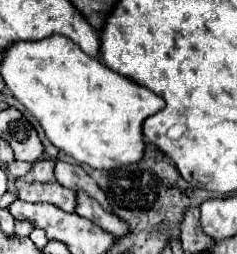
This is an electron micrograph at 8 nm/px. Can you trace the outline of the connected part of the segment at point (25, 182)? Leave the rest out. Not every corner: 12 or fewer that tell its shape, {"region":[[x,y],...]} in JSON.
{"region":[[54,159],[16,177],[18,199],[74,213],[76,193],[54,177]]}

